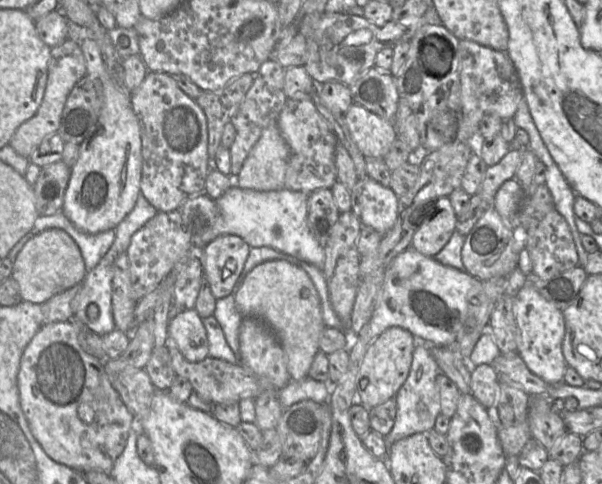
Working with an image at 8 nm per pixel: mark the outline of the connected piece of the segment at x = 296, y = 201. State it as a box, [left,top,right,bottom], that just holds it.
[191,186,325,267]

